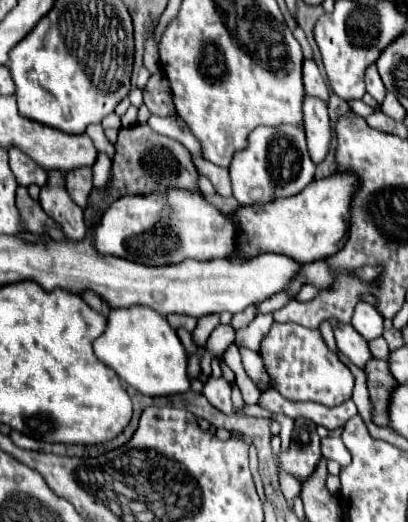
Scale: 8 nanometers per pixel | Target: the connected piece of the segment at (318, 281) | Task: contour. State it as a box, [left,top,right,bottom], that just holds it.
[287,260,333,298]

